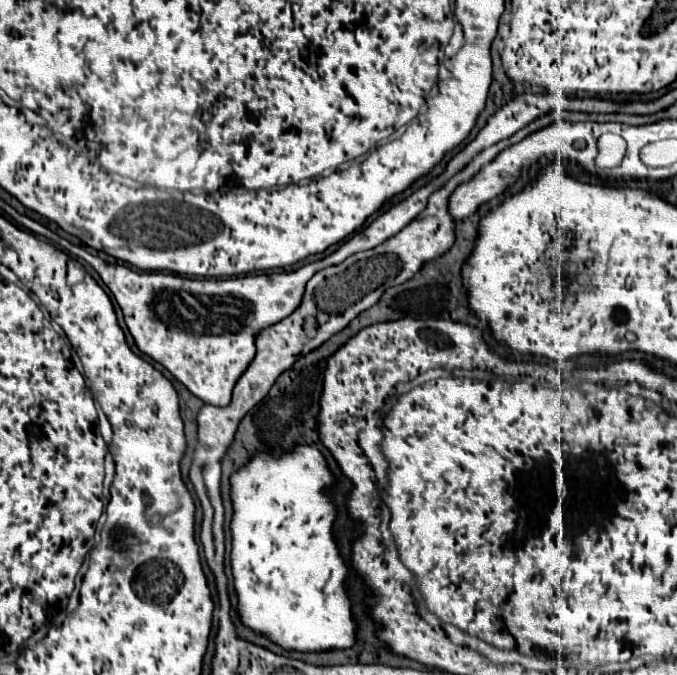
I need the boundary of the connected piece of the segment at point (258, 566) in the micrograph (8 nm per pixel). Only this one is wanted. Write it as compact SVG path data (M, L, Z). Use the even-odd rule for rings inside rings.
M296 448L296 452L288 456L280 456L280 460L264 460L264 456L256 456L252 464L246 464L240 472L236 472L230 478L232 484L232 502L234 502L234 520L232 520L232 572L234 572L234 586L238 592L238 612L242 616L242 622L262 634L266 634L272 642L288 648L288 650L300 650L300 652L318 652L328 648L350 648L354 644L356 636L356 624L350 616L350 600L346 594L346 564L336 548L336 542L332 538L332 524L336 518L336 508L328 496L324 496L324 488L334 482L324 456L316 448Z

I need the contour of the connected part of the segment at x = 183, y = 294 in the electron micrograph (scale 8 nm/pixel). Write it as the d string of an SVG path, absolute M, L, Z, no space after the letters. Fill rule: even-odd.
M522 94L502 106L488 124L480 130L480 134L450 162L442 176L434 178L428 186L414 192L410 198L398 202L382 216L378 216L368 228L354 234L348 242L344 242L334 254L310 262L294 272L278 272L278 274L258 274L244 278L226 278L226 280L206 280L206 278L184 278L166 272L136 272L124 264L108 264L96 256L90 256L82 250L80 258L84 258L104 280L104 284L114 294L118 306L124 312L124 322L138 346L140 352L148 354L152 360L160 362L172 376L176 376L194 396L212 406L228 406L232 400L232 390L238 376L244 374L250 360L256 356L256 336L280 322L284 316L290 316L304 298L304 290L308 280L328 268L344 262L348 256L370 250L390 236L398 234L408 222L412 222L428 204L432 192L440 190L452 176L456 176L464 166L472 162L472 158L488 146L510 138L536 118L550 112L550 96L544 94Z

